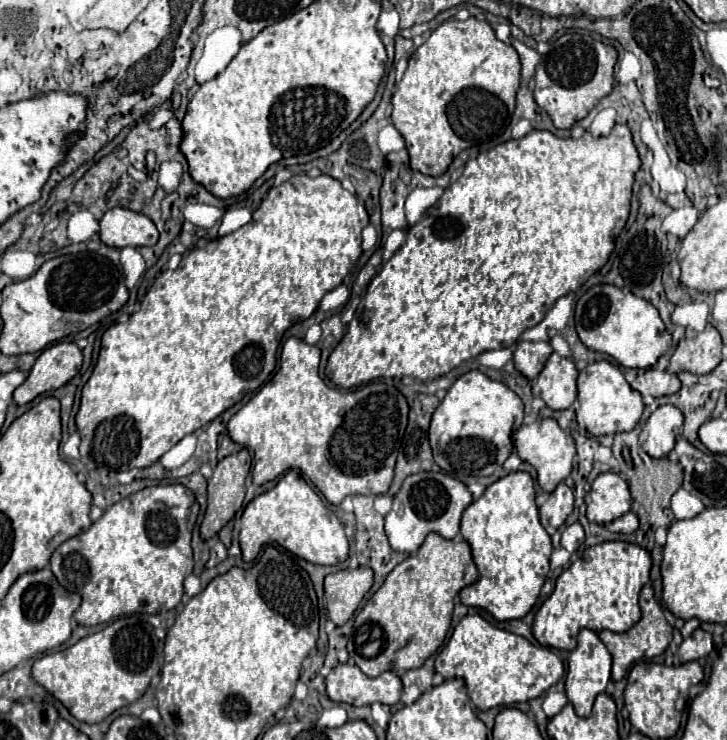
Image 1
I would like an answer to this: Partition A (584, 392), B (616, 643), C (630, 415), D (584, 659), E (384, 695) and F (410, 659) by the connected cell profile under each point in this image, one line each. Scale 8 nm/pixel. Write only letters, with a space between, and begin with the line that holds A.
A C
B
D
E
F

